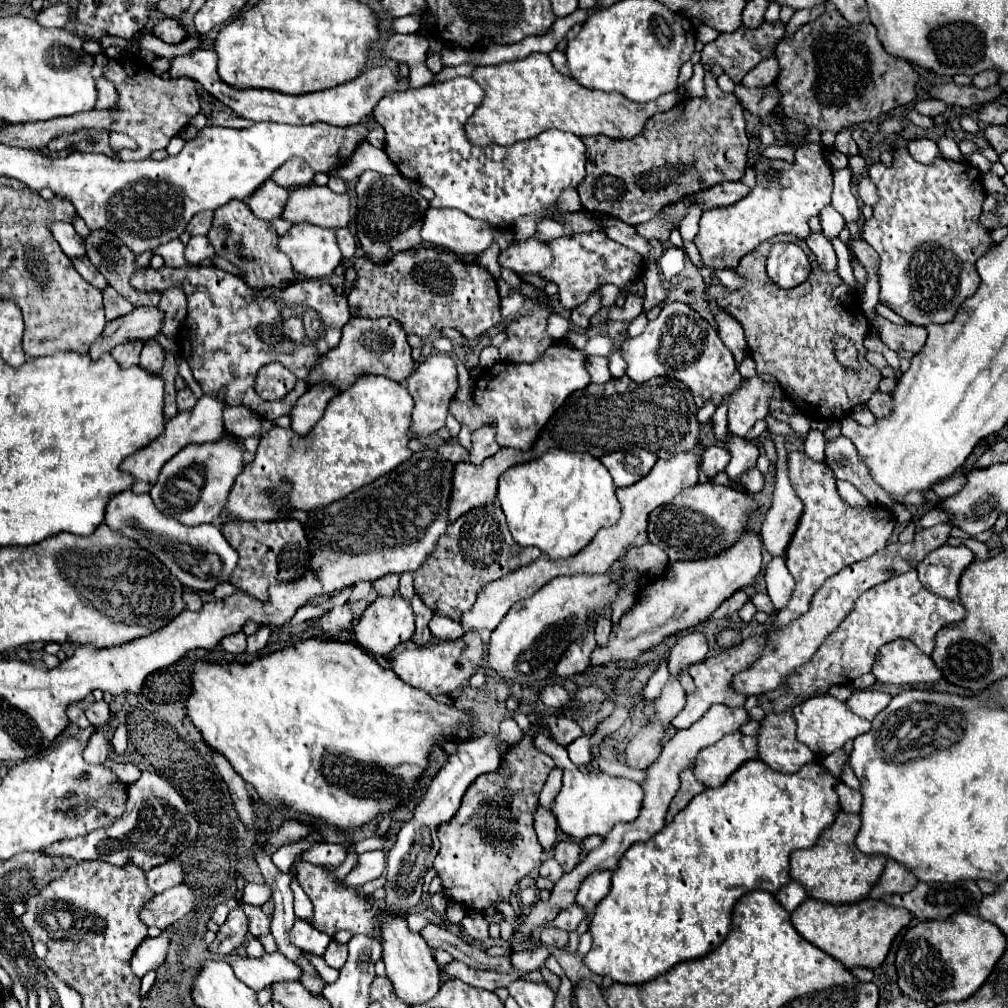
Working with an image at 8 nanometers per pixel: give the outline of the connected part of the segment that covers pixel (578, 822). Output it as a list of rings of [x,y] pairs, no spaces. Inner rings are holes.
[[[539,728],[535,738],[533,738],[535,748],[543,750],[545,754],[549,754],[555,764],[563,770],[563,788],[555,798],[555,806],[553,806],[553,814],[557,818],[559,828],[573,836],[575,840],[583,840],[591,834],[599,834],[605,836],[607,832],[611,832],[611,828],[619,822],[631,822],[639,816],[639,808],[643,804],[643,786],[635,780],[629,778],[621,778],[621,776],[611,776],[603,770],[599,772],[581,772],[567,756],[567,750],[557,744],[555,740],[551,740],[551,736]]]

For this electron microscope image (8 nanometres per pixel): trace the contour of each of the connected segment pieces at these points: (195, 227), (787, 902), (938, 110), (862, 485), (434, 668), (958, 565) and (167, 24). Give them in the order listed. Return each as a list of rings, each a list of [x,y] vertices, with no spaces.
[[[199,212],[195,214],[195,218],[191,218],[191,222],[187,224],[187,230],[191,236],[207,234],[211,228],[211,222],[213,222],[213,212]]]
[[[791,880],[787,886],[783,886],[775,896],[777,896],[777,900],[783,904],[783,908],[787,912],[793,912],[803,900],[809,898],[807,896],[807,890],[803,888],[803,884],[799,884],[795,880]]]
[[[931,98],[931,100],[919,100],[919,102],[915,104],[915,110],[917,110],[919,114],[931,116],[931,118],[943,114],[947,108],[949,108],[947,104],[943,104],[941,100],[933,100],[933,98]]]
[[[837,436],[833,440],[827,440],[825,442],[825,462],[837,478],[847,480],[853,486],[857,486],[873,504],[893,510],[895,502],[889,498],[889,494],[881,492],[879,486],[871,480],[867,468],[859,462],[857,450],[849,438]]]
[[[471,630],[453,642],[439,642],[427,648],[401,650],[393,658],[391,666],[393,672],[413,688],[421,688],[431,696],[445,696],[445,694],[459,694],[463,684],[469,682],[469,678],[479,670],[485,656],[487,656],[487,644],[483,642],[479,632]]]
[[[943,544],[917,564],[919,580],[929,592],[959,602],[959,578],[973,558],[975,554],[965,546]]]
[[[159,18],[151,32],[153,32],[157,38],[161,38],[163,42],[169,42],[169,44],[181,42],[181,40],[187,36],[187,30],[185,30],[175,18]]]

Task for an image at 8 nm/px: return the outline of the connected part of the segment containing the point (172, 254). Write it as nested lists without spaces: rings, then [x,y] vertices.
[[[175,238],[175,240],[169,240],[167,244],[161,244],[155,254],[161,254],[163,260],[165,260],[165,266],[169,268],[183,268],[183,266],[189,266],[187,260],[185,260],[185,244]]]

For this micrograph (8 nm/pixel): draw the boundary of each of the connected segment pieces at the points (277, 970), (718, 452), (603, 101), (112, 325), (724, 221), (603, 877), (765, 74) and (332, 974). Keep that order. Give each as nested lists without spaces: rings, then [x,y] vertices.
[[[279,952],[265,954],[261,958],[249,958],[241,954],[233,954],[231,968],[235,976],[247,984],[251,990],[259,992],[269,984],[283,980],[299,980],[299,966],[281,956]]]
[[[709,446],[701,458],[701,472],[705,472],[709,478],[715,478],[719,472],[727,468],[731,460],[731,454],[725,446]]]
[[[531,54],[519,62],[503,62],[497,66],[479,66],[473,78],[483,86],[487,100],[467,120],[467,136],[473,144],[501,144],[511,146],[521,140],[531,140],[543,130],[565,130],[575,136],[605,134],[609,138],[635,138],[647,124],[647,120],[659,112],[671,110],[679,94],[663,94],[647,104],[629,102],[617,92],[599,92],[579,86],[579,82],[567,74],[561,74],[551,64],[547,54]]]
[[[139,306],[127,316],[121,316],[113,322],[107,322],[103,334],[93,342],[89,354],[91,358],[99,358],[105,352],[111,352],[117,344],[125,340],[149,340],[161,334],[163,312],[159,306]]]
[[[805,144],[797,150],[795,162],[759,158],[753,170],[757,172],[755,188],[729,208],[713,208],[703,212],[699,222],[699,234],[695,246],[699,248],[703,262],[713,268],[735,268],[739,260],[753,252],[761,242],[771,240],[777,234],[793,234],[805,240],[809,230],[809,218],[819,216],[821,208],[831,204],[833,170],[827,162],[827,150],[821,144]]]
[[[611,870],[593,872],[591,876],[587,876],[587,880],[583,880],[575,902],[581,904],[589,914],[593,914],[595,904],[609,894],[609,888],[611,888]]]
[[[769,56],[767,60],[761,60],[747,76],[743,78],[743,84],[753,88],[753,86],[769,86],[777,80],[779,76],[779,60],[775,56]]]
[[[309,956],[311,958],[311,964],[319,970],[319,974],[323,976],[323,980],[329,984],[329,982],[333,982],[337,976],[339,976],[339,970],[333,970],[333,968],[329,968],[321,958],[315,958],[315,956]]]

